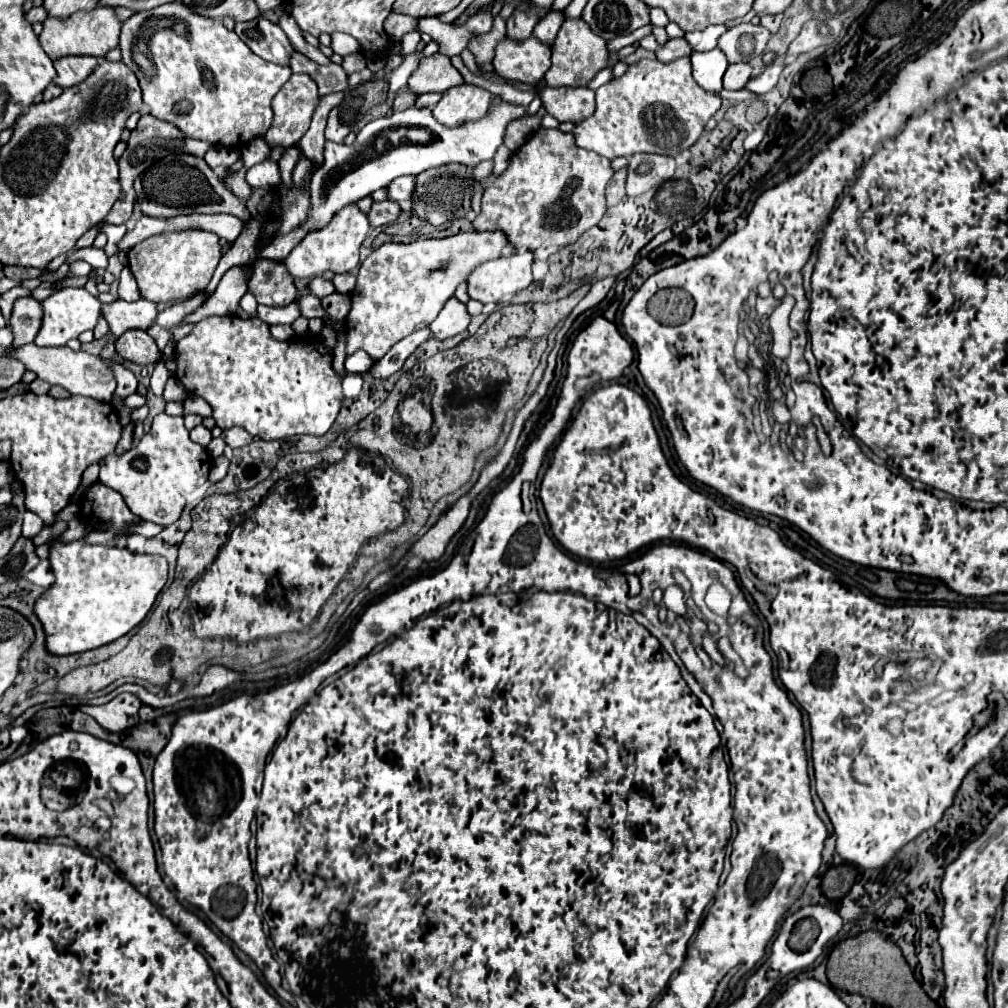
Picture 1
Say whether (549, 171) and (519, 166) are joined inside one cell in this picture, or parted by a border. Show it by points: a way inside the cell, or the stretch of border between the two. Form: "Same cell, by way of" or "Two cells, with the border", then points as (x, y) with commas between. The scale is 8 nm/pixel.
Same cell, by way of (518, 168)

